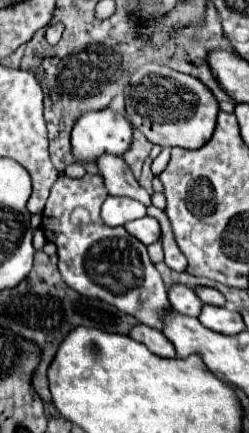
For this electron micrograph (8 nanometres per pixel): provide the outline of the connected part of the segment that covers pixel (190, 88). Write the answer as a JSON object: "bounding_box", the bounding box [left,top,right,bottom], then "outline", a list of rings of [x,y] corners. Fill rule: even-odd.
{"bounding_box":[126,65,218,149],"outline":[[[144,65],[140,67],[126,87],[126,119],[140,129],[150,143],[158,143],[160,147],[184,147],[184,149],[196,149],[208,143],[208,139],[214,135],[216,117],[218,117],[218,101],[212,97],[212,91],[196,77],[172,71],[168,67],[160,65]]]}

